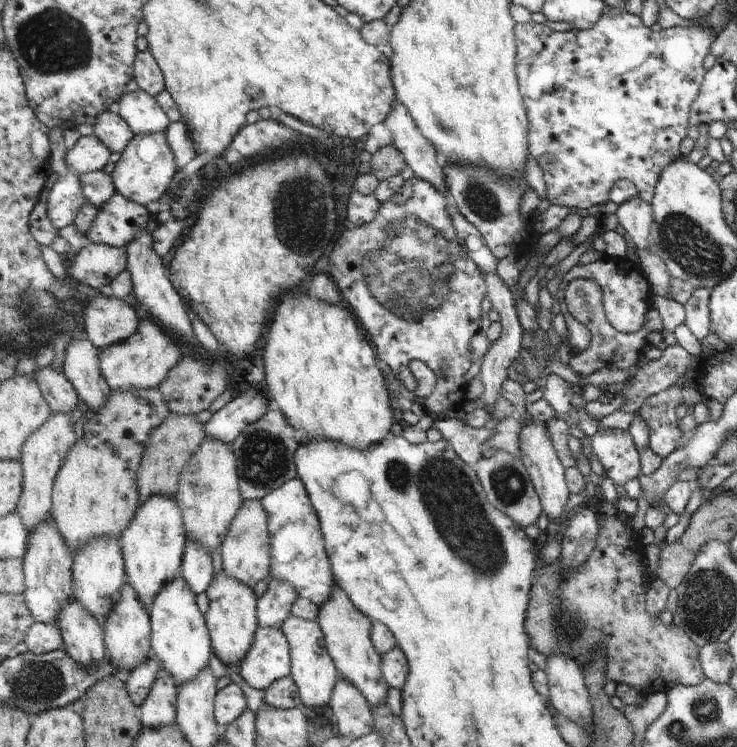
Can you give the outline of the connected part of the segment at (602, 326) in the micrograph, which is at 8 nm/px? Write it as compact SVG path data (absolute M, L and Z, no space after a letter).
M573 280L564 287L564 304L567 312L577 322L583 324L590 335L589 344L583 352L570 357L568 365L578 375L585 376L600 368L613 370L627 370L632 365L637 365L642 359L643 351L646 349L646 336L650 332L641 328L635 333L621 334L615 331L605 320L603 308L601 308L601 290L593 284L593 280Z

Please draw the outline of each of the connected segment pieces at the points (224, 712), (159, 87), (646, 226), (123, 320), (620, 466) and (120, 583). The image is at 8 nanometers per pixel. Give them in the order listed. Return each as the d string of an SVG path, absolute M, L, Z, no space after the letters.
M229 684L218 692L216 697L216 720L222 728L233 724L247 707L247 698L243 688L237 684Z
M149 49L137 54L134 73L134 80L143 92L154 97L166 90L164 73Z
M637 196L637 198L618 206L615 216L617 216L617 223L621 225L621 228L629 236L630 242L634 245L635 254L639 250L643 250L647 254L651 253L648 248L652 216L650 204L643 202Z
M97 295L84 303L84 336L95 348L105 348L128 340L141 326L135 308L119 298Z
M606 428L595 430L589 440L603 474L613 486L623 486L629 479L642 475L631 435L628 430Z
M101 537L99 540L91 540L89 546L74 552L73 570L73 595L72 598L81 602L83 608L91 616L97 618L99 624L104 625L109 616L113 614L113 608L117 606L128 583L128 573L124 553L120 548L120 540L111 537Z

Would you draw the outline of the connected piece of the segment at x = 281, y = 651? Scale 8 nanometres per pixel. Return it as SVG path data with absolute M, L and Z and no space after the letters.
M260 626L253 648L237 672L253 689L266 690L292 674L292 656L288 638L282 629Z

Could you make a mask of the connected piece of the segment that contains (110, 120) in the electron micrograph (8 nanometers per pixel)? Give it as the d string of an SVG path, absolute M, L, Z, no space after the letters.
M109 111L101 114L93 134L111 150L111 153L119 155L126 151L135 137L129 124L118 113Z

